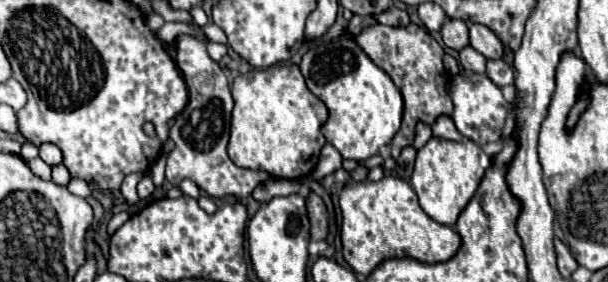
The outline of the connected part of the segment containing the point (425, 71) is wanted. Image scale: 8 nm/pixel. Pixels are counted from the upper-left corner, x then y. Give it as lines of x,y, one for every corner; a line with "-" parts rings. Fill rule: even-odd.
377,24
365,28
355,40
365,50
365,54
391,76
391,80
395,82
395,86
403,96
403,104
405,104
403,124
397,136
391,140
391,156
399,158
401,148
413,146
415,126
419,122
431,126
439,116
453,114
453,102
447,94
449,74
443,66
443,48
437,44
437,40
429,36
427,30
415,24
409,24
407,28
391,28
391,26

